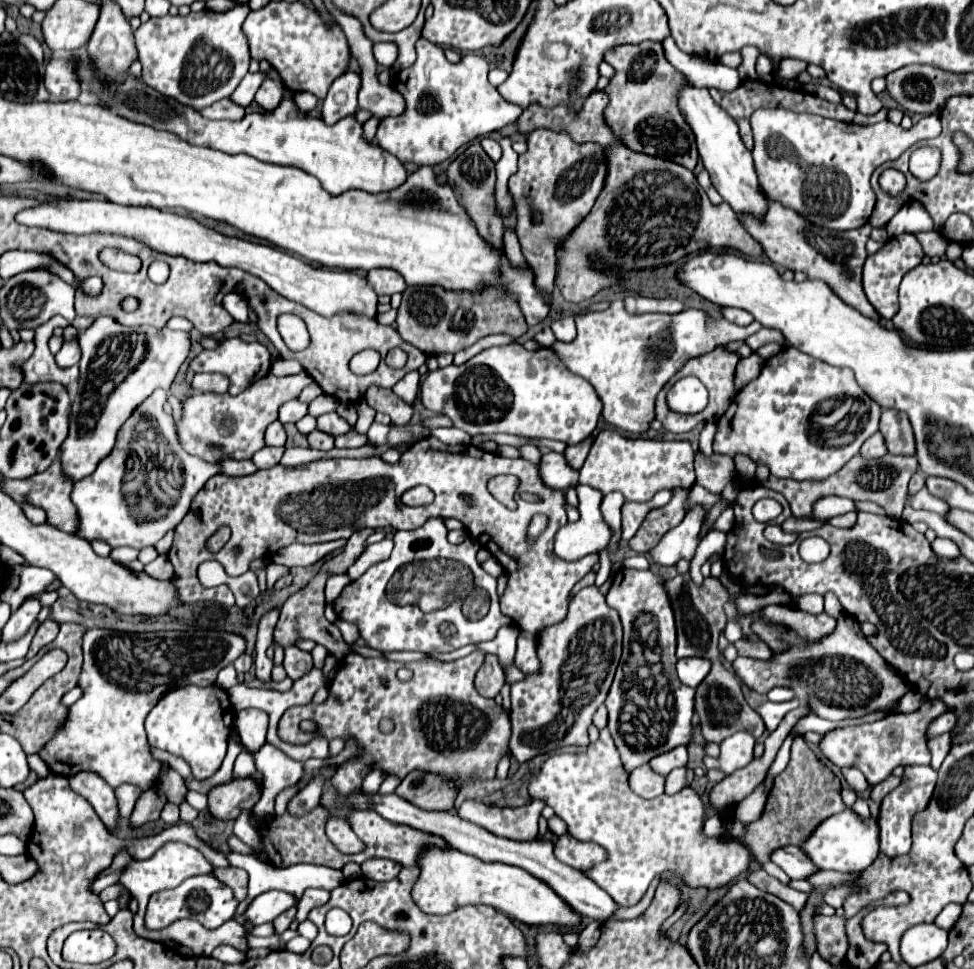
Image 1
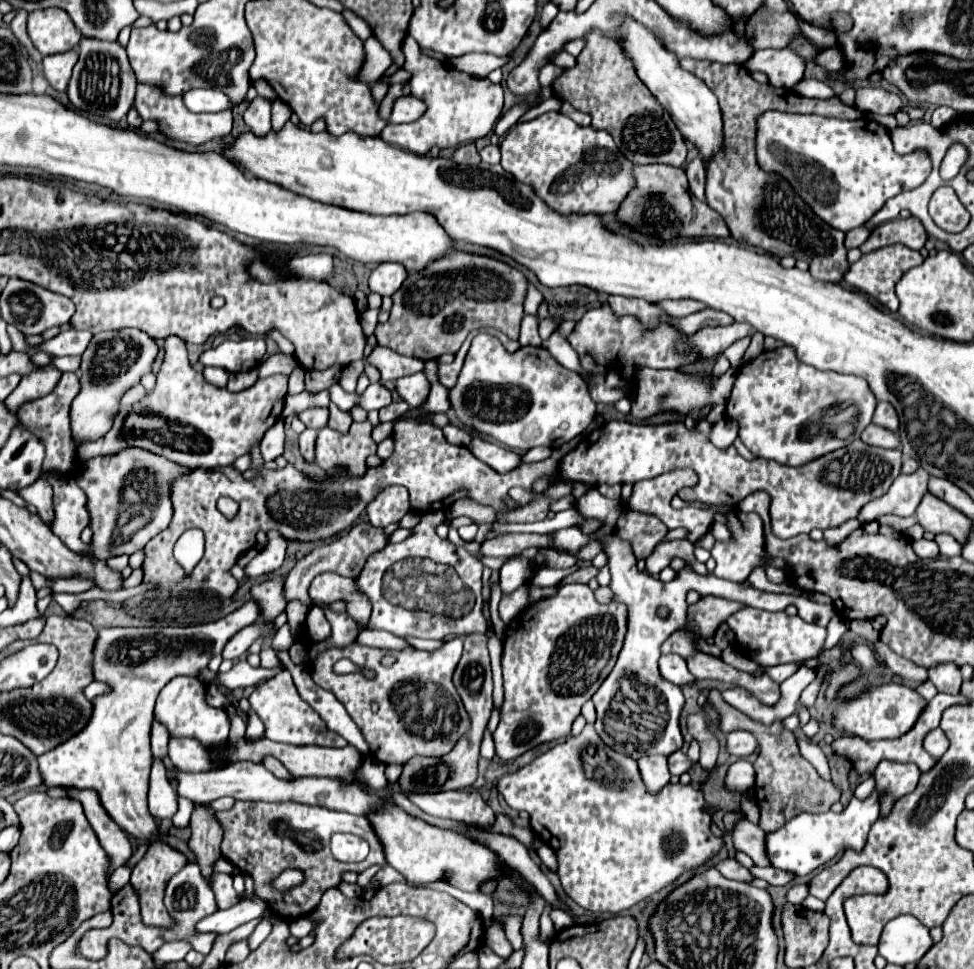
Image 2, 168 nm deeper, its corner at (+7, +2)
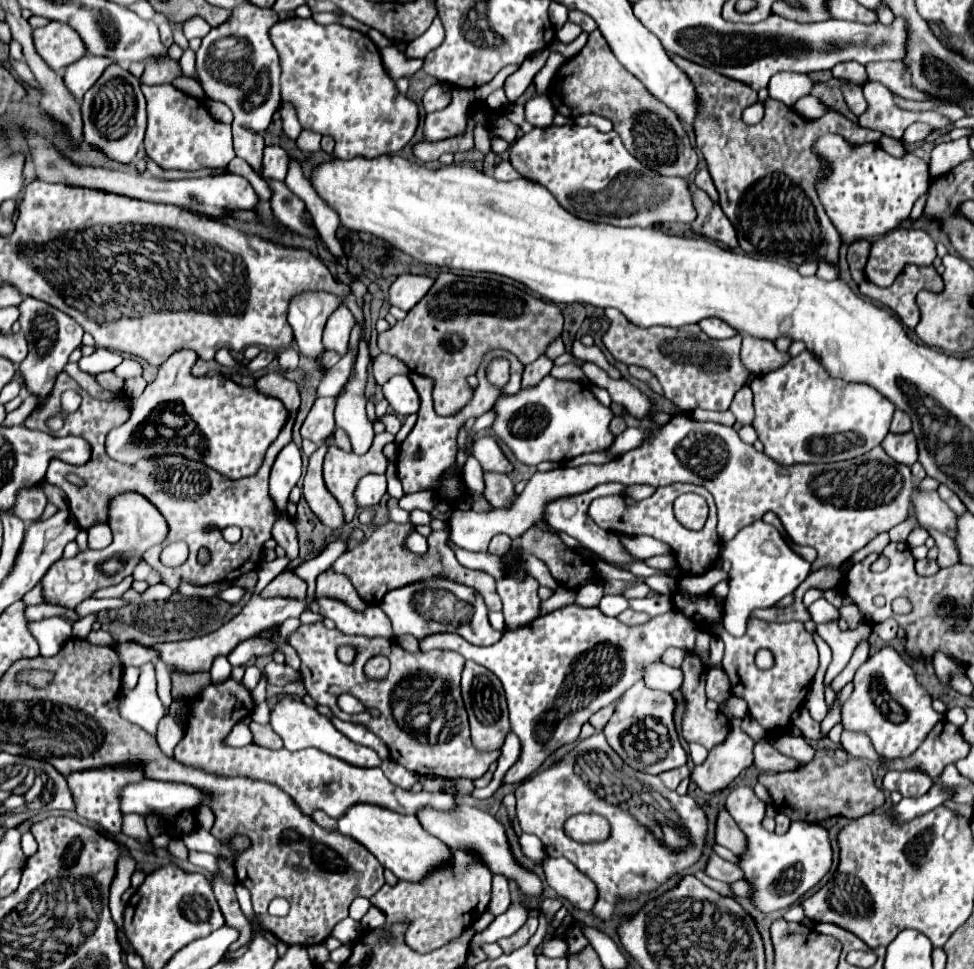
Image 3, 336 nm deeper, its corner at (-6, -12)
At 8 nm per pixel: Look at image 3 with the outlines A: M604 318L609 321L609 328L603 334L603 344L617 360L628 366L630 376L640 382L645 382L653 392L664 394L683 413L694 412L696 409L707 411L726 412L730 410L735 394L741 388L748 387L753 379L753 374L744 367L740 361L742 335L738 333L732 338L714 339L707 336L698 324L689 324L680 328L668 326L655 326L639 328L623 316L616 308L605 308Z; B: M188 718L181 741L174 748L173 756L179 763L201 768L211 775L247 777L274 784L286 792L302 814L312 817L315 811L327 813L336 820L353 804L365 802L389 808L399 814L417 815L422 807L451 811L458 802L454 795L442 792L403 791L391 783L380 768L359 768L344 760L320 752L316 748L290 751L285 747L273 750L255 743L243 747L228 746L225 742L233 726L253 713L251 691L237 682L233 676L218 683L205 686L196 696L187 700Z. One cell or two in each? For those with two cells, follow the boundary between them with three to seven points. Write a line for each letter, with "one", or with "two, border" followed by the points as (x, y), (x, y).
A: two, border (628, 367), (631, 365), (646, 367), (657, 378), (664, 393)
B: one

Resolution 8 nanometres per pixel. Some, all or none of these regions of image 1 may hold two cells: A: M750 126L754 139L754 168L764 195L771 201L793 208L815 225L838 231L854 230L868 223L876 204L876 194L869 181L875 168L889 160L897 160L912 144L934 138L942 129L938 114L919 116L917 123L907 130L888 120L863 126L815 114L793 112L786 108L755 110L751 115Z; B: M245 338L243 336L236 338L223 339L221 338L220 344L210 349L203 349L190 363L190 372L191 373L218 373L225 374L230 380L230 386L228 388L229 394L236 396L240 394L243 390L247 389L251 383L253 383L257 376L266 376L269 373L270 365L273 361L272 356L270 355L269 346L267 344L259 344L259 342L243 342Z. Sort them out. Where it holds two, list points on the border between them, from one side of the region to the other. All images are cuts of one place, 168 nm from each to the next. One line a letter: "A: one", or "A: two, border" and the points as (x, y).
A: one
B: one

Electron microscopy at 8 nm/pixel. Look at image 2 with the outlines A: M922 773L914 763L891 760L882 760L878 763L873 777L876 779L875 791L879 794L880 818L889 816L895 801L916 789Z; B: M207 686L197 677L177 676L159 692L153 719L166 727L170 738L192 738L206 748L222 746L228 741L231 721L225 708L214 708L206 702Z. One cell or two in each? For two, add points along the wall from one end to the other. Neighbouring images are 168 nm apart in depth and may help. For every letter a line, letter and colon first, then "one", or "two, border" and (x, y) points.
A: one
B: one

